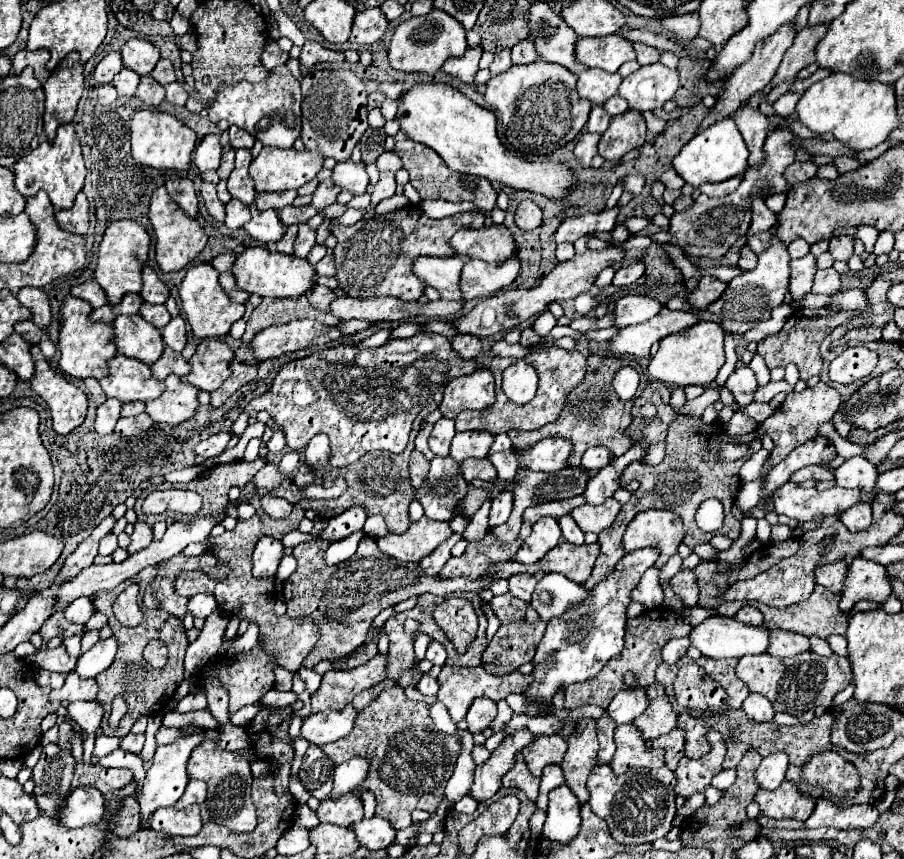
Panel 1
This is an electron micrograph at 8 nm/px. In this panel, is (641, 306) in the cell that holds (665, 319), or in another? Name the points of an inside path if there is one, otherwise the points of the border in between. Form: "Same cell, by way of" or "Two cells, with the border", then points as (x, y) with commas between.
Two cells, with the border (620, 329), (634, 324), (641, 324), (643, 321), (653, 318), (654, 316), (656, 316), (657, 311), (660, 311), (663, 307)

